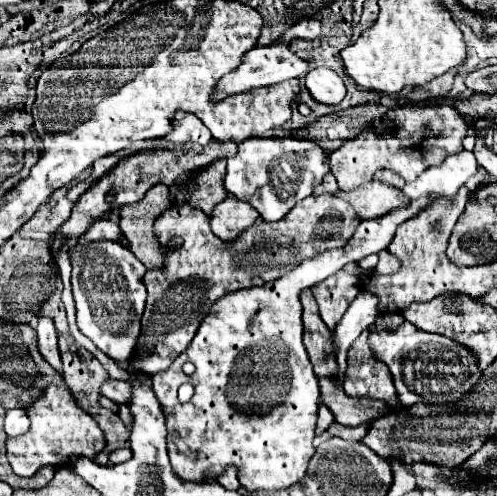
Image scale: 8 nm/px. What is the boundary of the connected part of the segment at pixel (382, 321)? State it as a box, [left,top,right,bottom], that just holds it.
[377,312,405,328]

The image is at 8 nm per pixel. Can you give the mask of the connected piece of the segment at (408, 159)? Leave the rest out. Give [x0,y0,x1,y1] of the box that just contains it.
[329,106,467,190]

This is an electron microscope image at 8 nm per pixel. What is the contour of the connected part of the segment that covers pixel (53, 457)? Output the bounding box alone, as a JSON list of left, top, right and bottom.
[7,384,105,476]

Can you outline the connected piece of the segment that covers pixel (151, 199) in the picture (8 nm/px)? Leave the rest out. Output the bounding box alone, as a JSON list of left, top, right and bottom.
[119,184,171,270]

